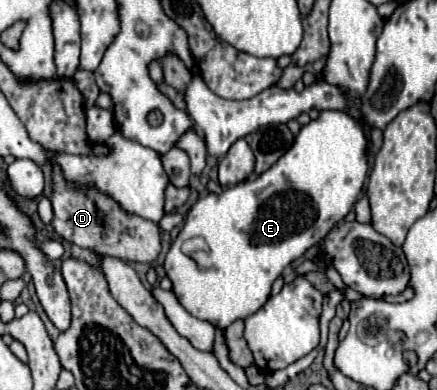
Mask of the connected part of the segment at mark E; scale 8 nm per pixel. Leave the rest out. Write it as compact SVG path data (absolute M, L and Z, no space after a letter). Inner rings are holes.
M320 110L316 120L300 128L292 150L272 170L220 196L200 198L164 262L178 302L192 316L216 328L228 328L234 320L254 314L268 300L272 282L282 270L318 244L354 208L368 178L366 150L366 134L354 118L342 110ZM194 236L202 236L208 250L188 254L194 262L186 262L180 246ZM196 262L206 262L206 268L198 268Z

